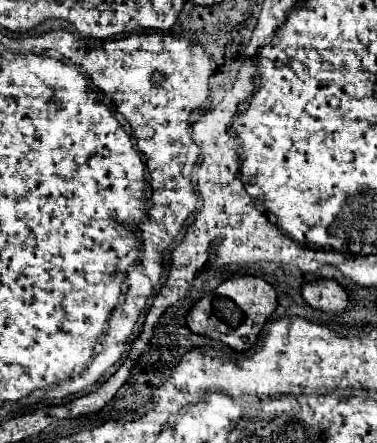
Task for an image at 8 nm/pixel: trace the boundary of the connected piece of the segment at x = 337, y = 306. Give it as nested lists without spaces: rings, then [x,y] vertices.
[[[317,280],[303,284],[301,294],[311,308],[327,314],[343,314],[349,304],[347,292],[335,280]]]

